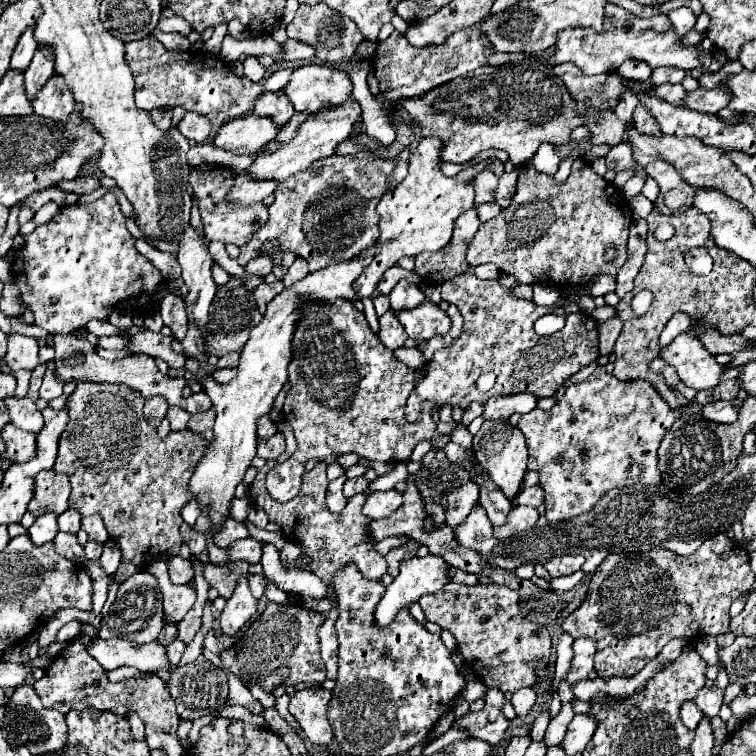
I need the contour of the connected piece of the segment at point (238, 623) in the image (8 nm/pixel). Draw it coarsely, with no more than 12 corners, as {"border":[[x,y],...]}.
{"border":[[246,576],[238,580],[220,616],[222,632],[234,636],[258,612]]}

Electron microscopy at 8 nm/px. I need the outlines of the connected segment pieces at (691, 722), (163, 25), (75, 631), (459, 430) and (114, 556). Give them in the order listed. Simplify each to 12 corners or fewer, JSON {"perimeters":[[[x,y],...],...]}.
{"perimeters":[[[694,702],[684,704],[680,718],[686,728],[694,730],[704,712]],[[164,8],[158,28],[188,36],[192,26],[172,10]],[[68,622],[60,628],[58,640],[70,642],[82,632],[82,622]],[[457,426],[451,441],[465,448],[472,447],[473,436],[466,427]],[[110,538],[100,562],[106,570],[118,570],[122,550]]]}

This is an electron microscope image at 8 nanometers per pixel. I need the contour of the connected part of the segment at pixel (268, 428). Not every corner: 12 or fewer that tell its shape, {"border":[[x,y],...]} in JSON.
{"border":[[270,416],[258,420],[258,436],[272,436],[276,424]]}

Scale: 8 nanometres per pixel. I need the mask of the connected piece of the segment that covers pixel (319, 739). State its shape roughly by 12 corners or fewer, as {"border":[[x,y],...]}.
{"border":[[306,688],[290,698],[290,714],[306,738],[326,746],[332,692]]}

